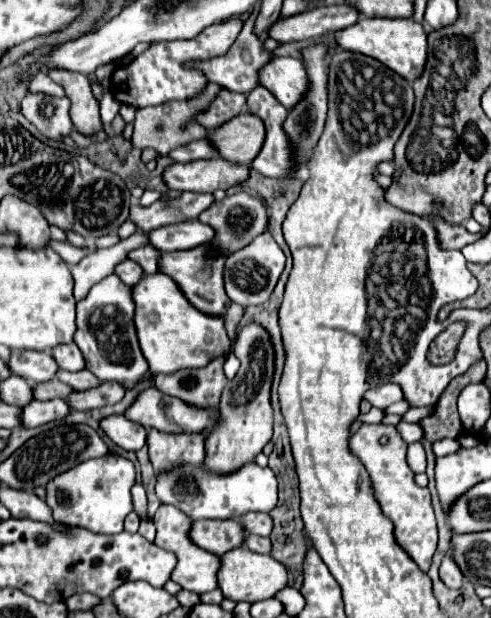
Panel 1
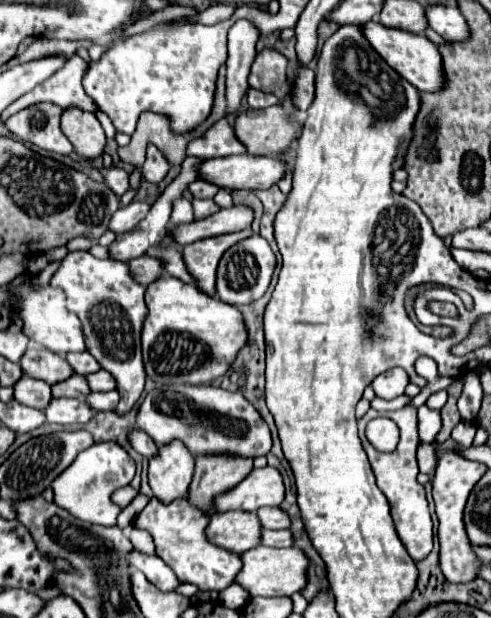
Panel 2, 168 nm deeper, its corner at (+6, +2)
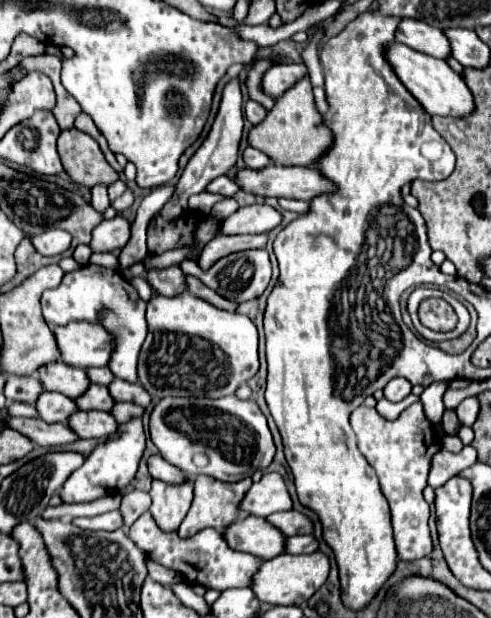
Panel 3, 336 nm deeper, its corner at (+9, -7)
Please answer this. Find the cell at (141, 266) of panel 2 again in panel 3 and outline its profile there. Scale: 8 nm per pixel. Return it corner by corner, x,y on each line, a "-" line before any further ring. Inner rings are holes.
172,265
166,269
148,269
146,281
152,287
152,291
164,297
174,297
186,289
184,273
180,271
178,265

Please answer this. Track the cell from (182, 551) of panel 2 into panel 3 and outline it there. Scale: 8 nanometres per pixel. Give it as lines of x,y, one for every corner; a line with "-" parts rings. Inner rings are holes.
148,511
136,519
136,523
128,531
128,537
148,555
148,559
180,573
184,581
198,583
204,589
226,591
226,589
236,589
236,587
250,587
252,575
258,571
258,565
260,565
258,557
250,553
232,551
224,543
222,533
216,529
204,529
188,539
182,539
176,531
170,531
170,533
160,531
160,527
156,525
156,521
152,519

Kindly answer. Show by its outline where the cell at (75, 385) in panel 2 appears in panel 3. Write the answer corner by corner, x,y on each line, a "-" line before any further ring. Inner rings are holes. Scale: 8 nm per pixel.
90,385
84,395
76,397
76,407
80,409
100,409
110,411
114,405
114,399
110,397
108,389
104,385

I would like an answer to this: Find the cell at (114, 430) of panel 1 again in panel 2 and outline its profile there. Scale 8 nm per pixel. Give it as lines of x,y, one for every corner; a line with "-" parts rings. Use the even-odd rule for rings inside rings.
133,430
131,432
131,444
133,444
133,448
141,454
141,456
145,456
145,458
153,458
153,456
157,456
159,454
159,448
157,448
157,444
143,432
143,430

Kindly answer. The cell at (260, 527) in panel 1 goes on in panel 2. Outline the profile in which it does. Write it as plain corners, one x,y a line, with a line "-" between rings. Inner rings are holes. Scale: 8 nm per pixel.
279,506
273,508
259,508
259,520
263,524
263,528
271,528
271,530
281,530
281,528
289,528
291,526
291,518
285,510
281,510

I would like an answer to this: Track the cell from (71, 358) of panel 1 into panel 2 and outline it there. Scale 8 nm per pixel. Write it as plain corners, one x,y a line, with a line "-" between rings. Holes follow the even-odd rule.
75,352
75,354
67,354
67,362
73,366
73,370
77,374
91,374
101,370
99,362
89,354
89,352

